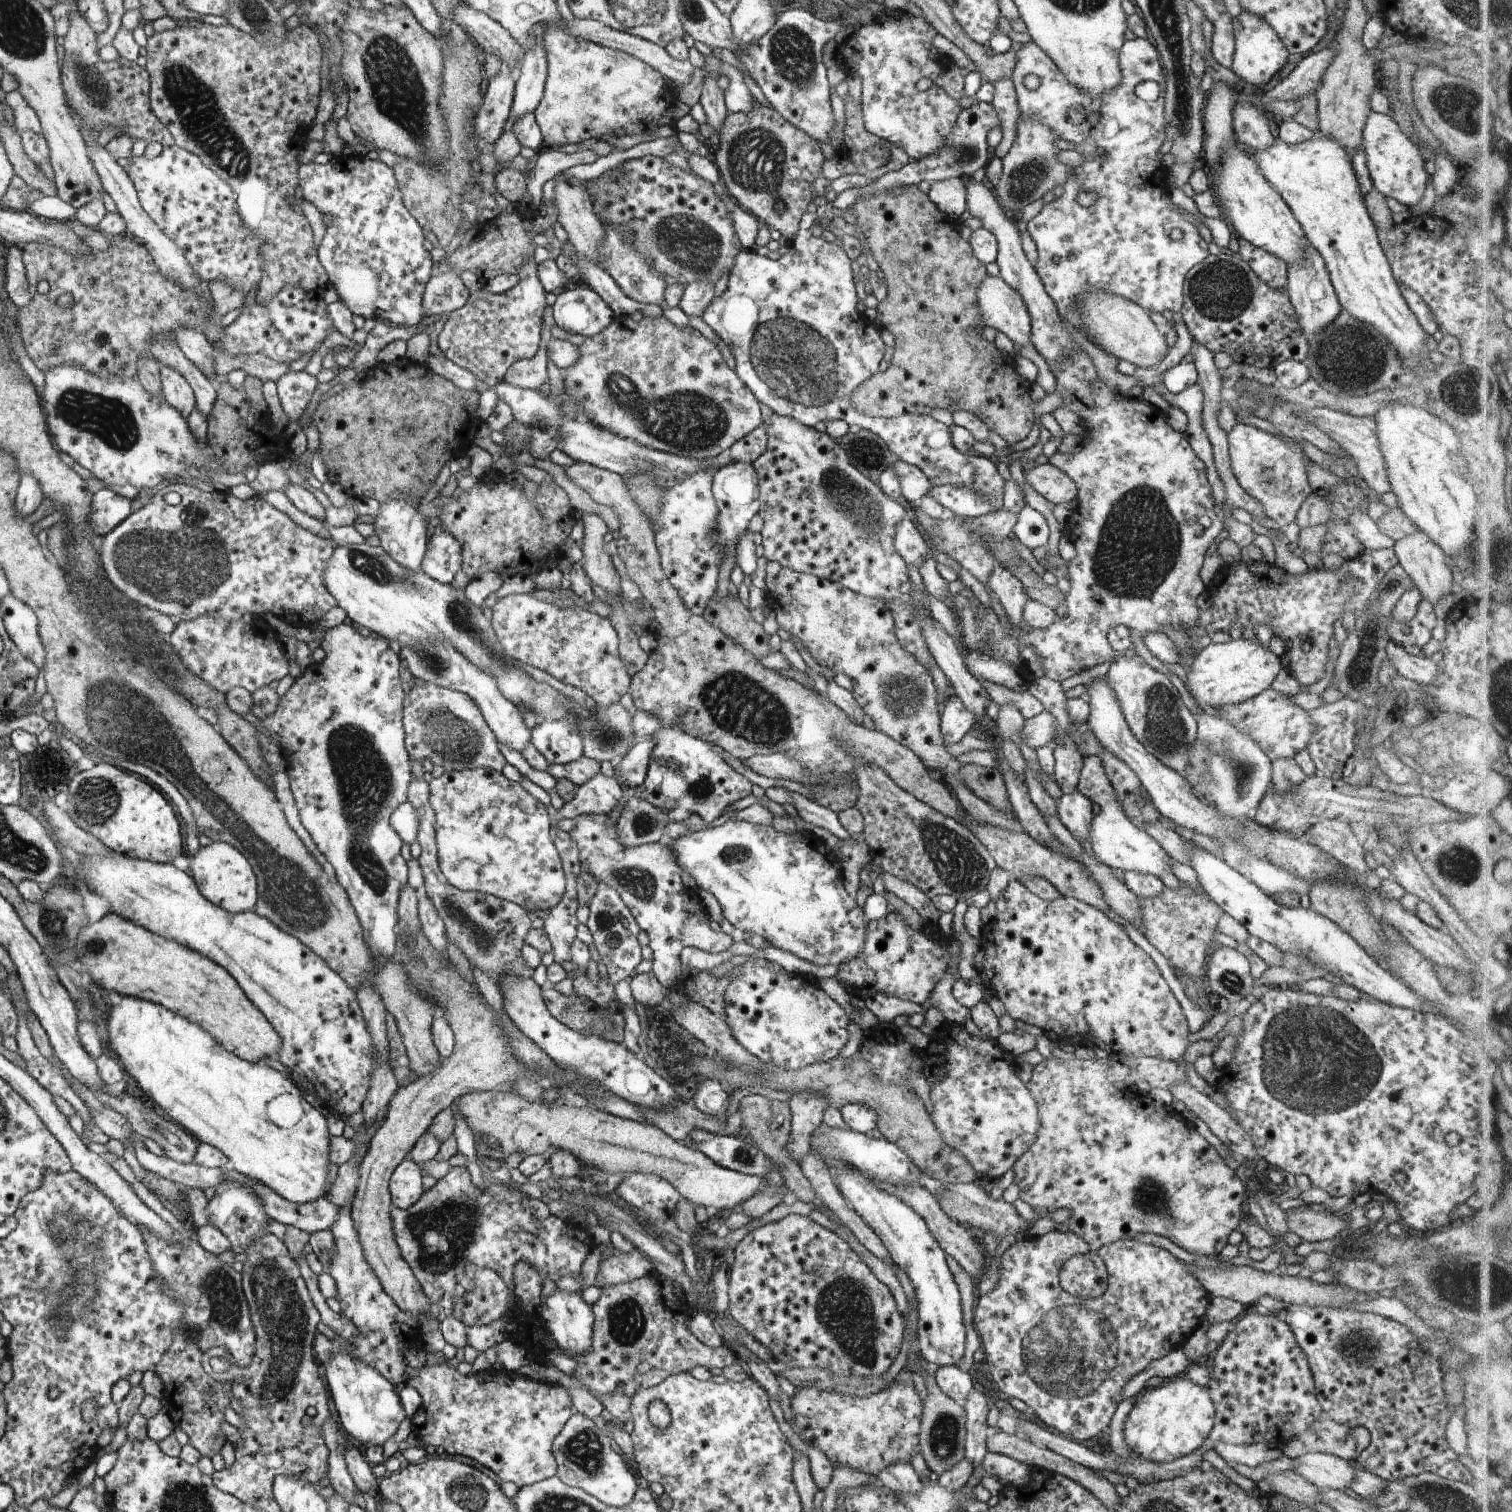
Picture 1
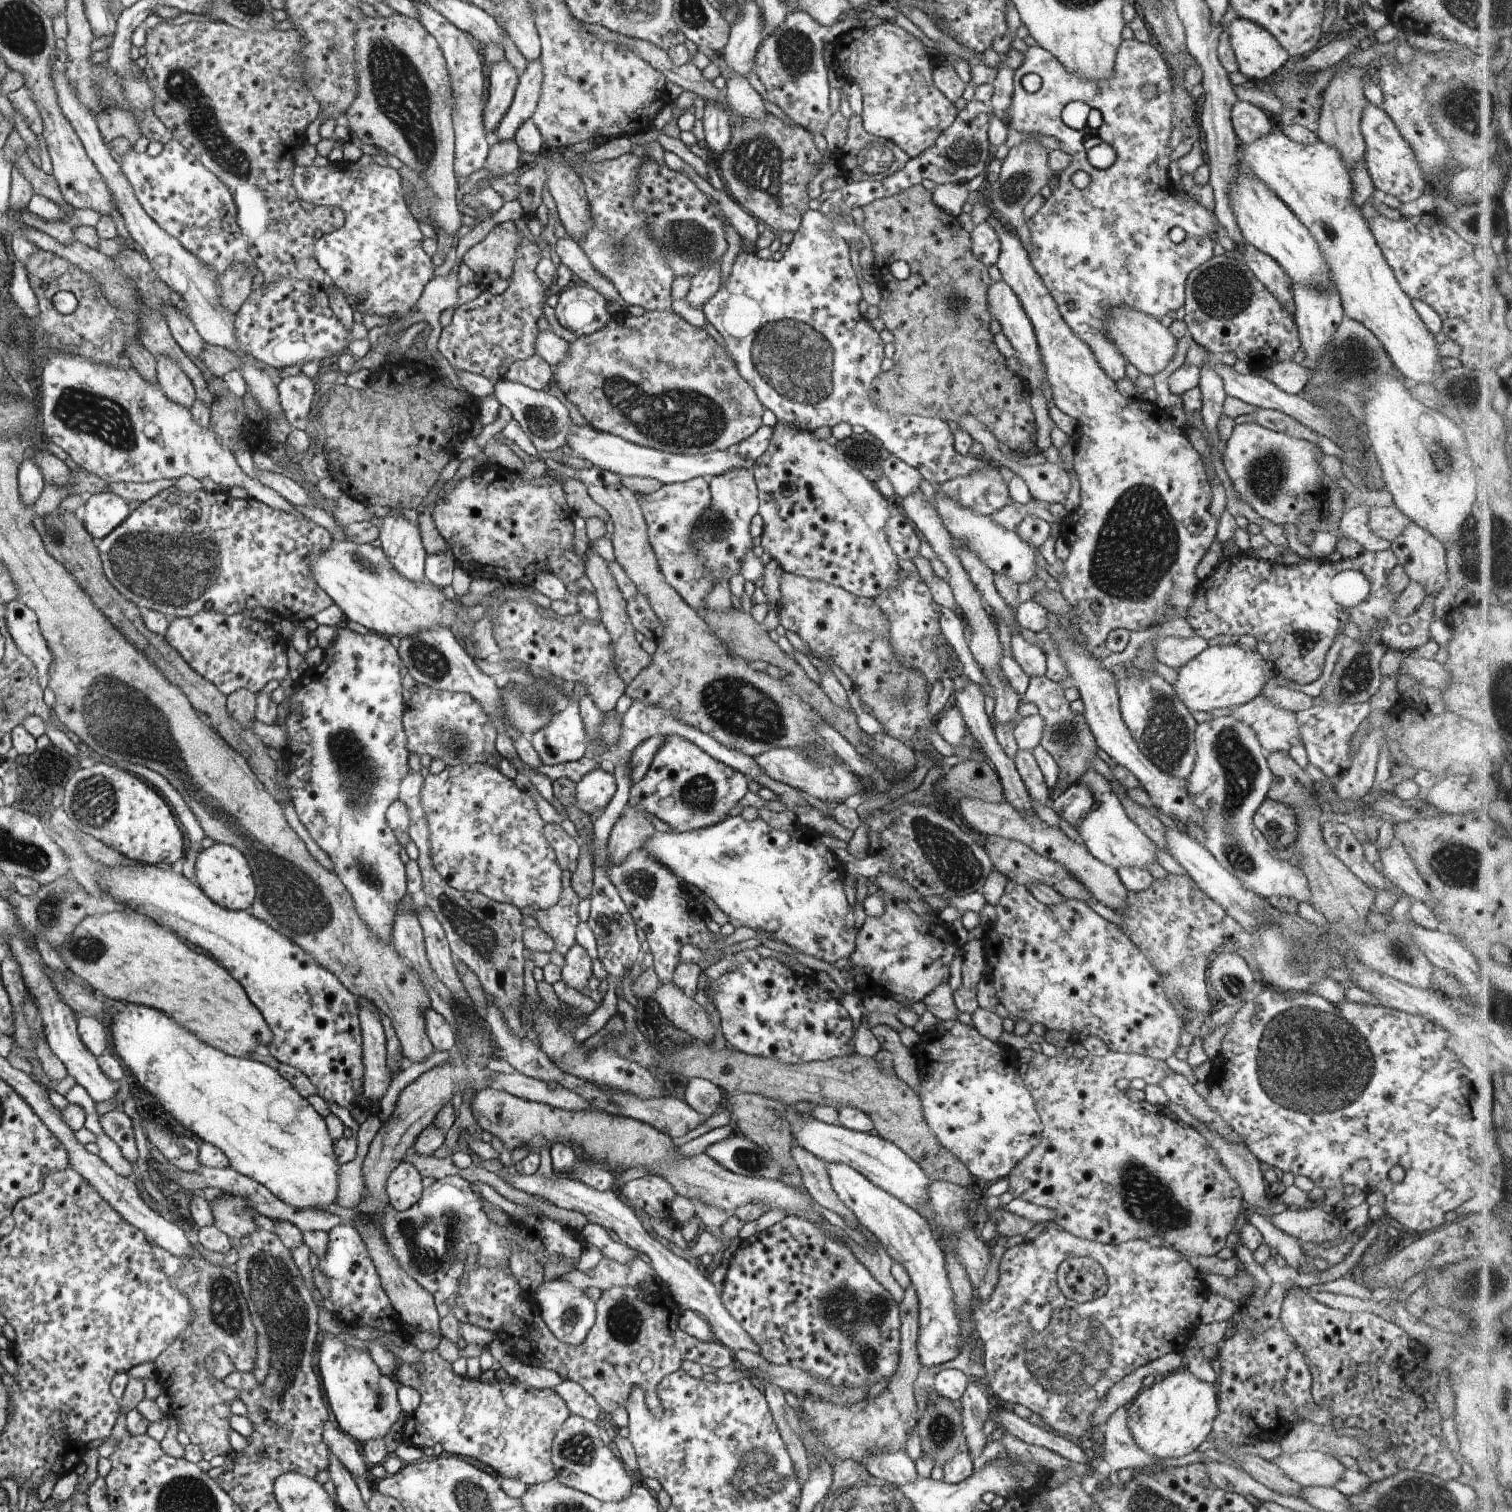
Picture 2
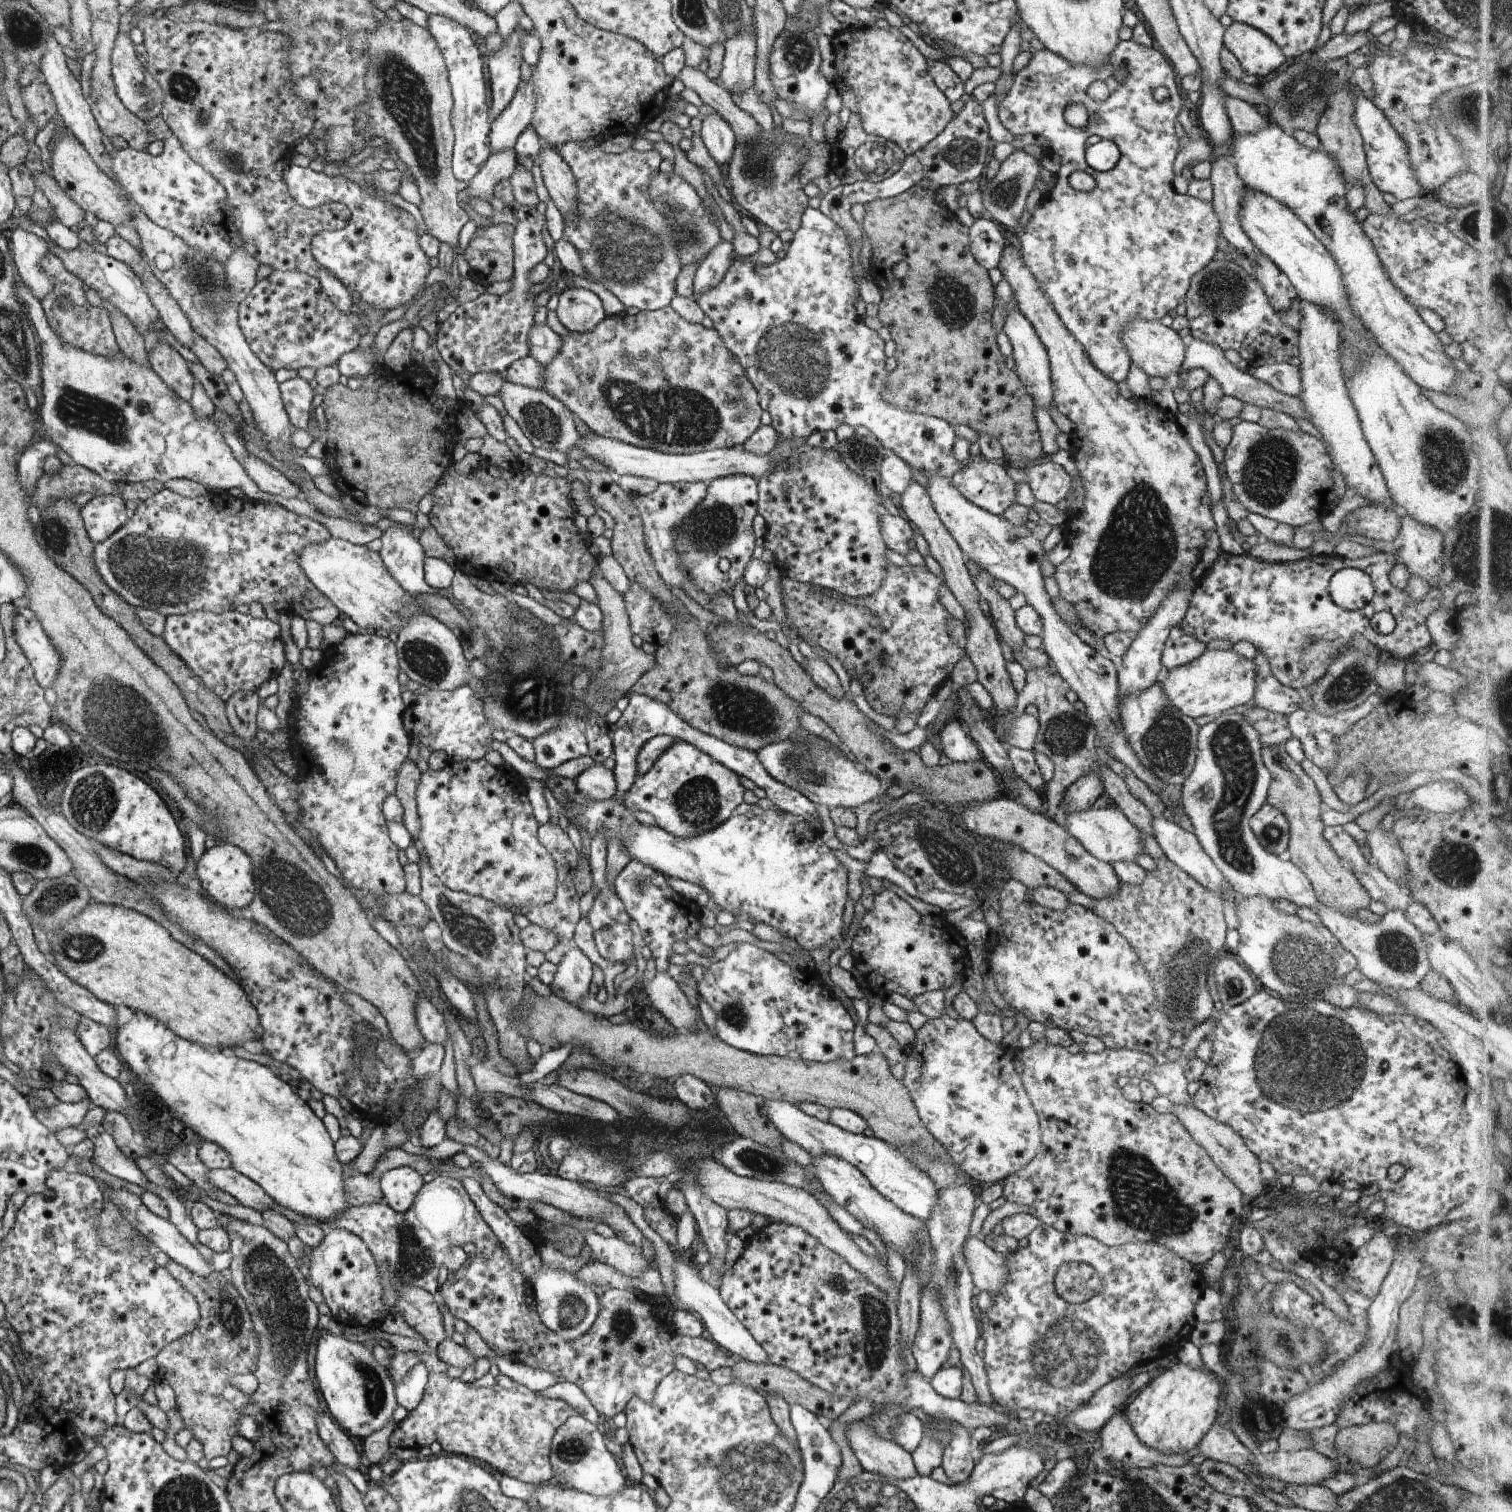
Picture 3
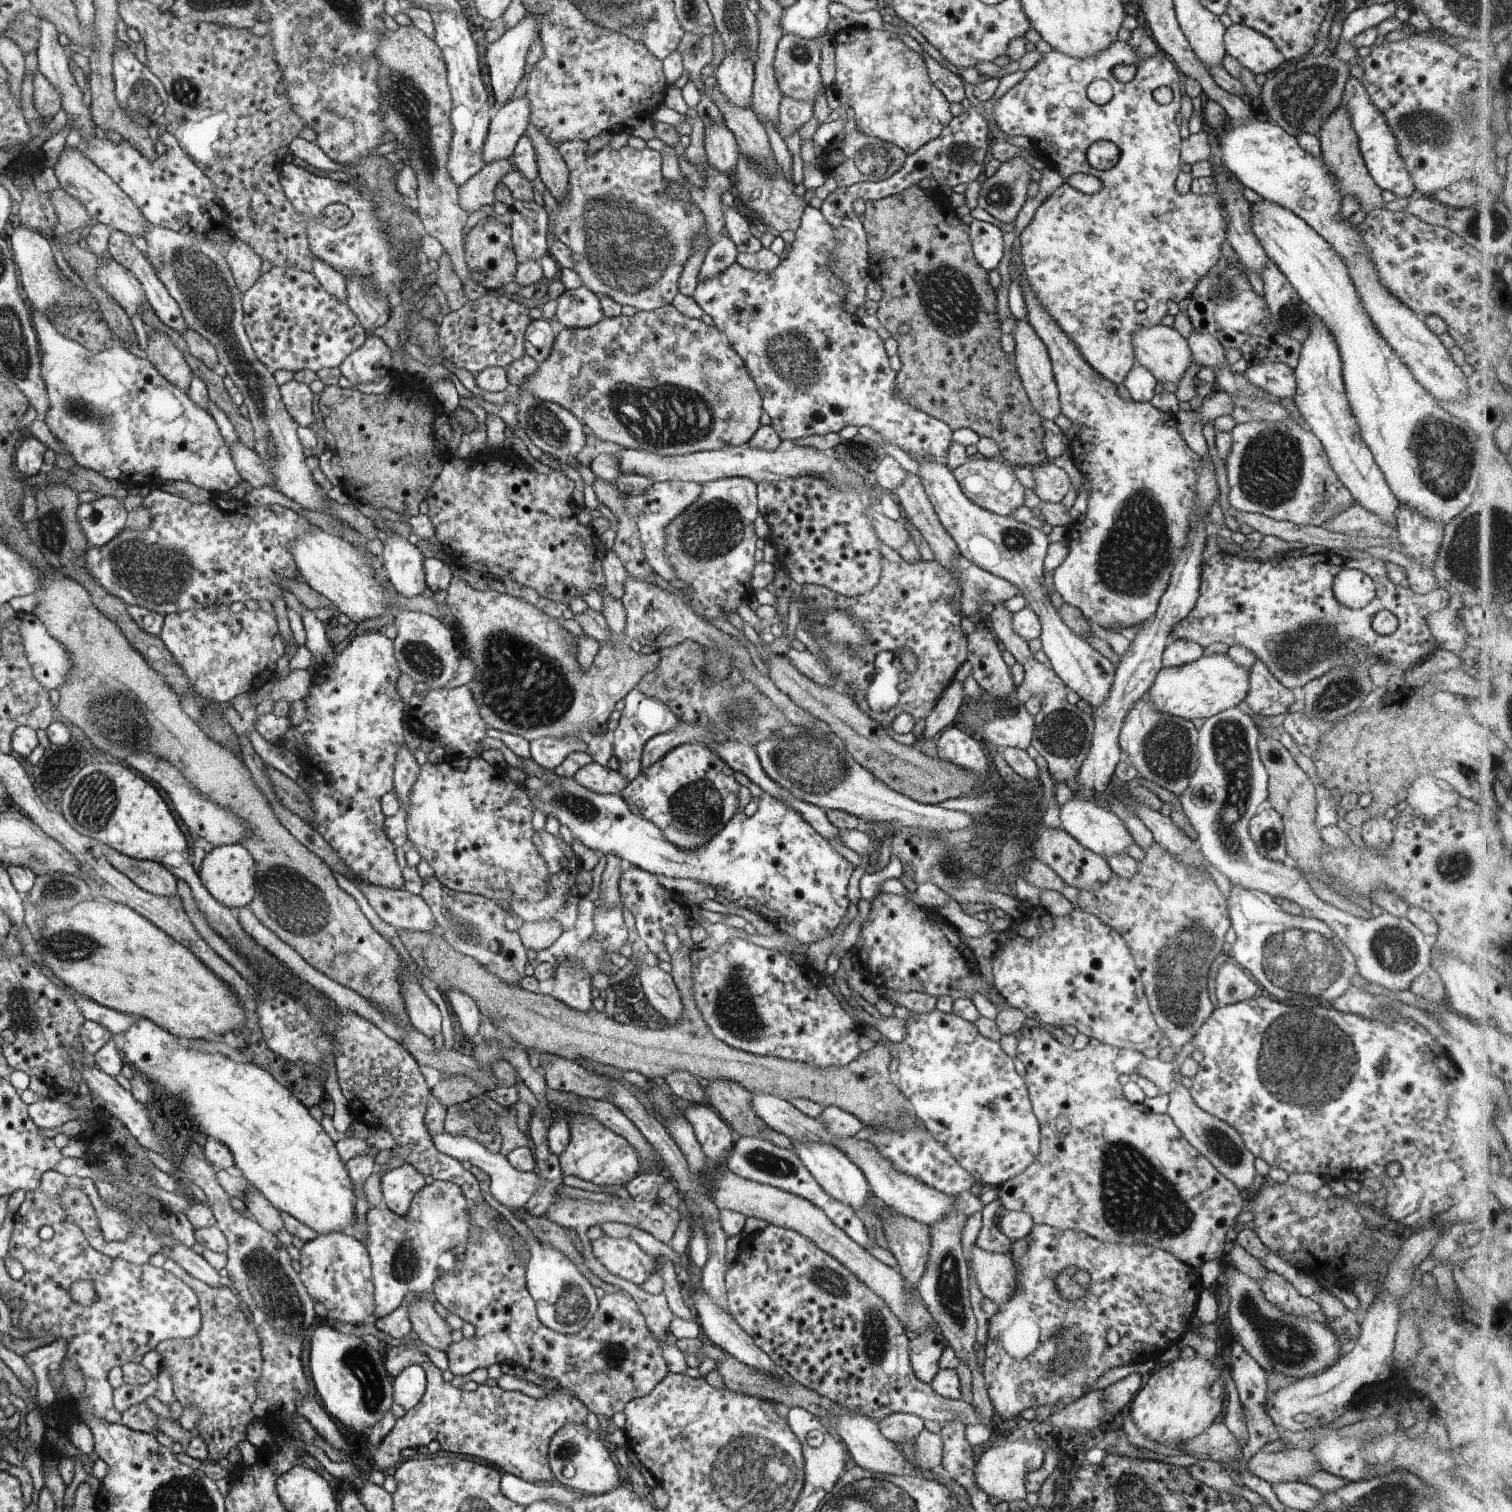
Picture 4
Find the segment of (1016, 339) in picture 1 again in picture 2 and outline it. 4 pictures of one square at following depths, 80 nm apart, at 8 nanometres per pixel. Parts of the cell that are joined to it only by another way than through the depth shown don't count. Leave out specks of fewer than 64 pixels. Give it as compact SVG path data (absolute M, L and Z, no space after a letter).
M993 282L988 288L988 312L992 314L992 319L996 320L998 324L1002 326L1002 333L1008 338L1010 344L1014 348L1017 354L1016 359L1012 362L1013 364L1021 365L1022 379L1026 383L1029 392L1034 392L1034 390L1042 390L1042 383L1046 380L1047 373L1042 370L1045 365L1042 361L1042 354L1040 354L1040 348L1038 348L1038 342L1036 341L1036 336L1034 333L1034 328L1028 314L1022 308L1018 296L1014 294L1012 290L1006 285L1006 282Z

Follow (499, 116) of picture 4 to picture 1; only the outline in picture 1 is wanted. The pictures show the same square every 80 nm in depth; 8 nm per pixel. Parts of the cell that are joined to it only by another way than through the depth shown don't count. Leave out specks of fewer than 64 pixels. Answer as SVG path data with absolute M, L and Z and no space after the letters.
M537 41L530 50L526 50L522 61L522 74L516 83L513 94L512 113L506 130L513 131L516 118L523 114L534 113L543 98L547 78L546 50L541 41Z

